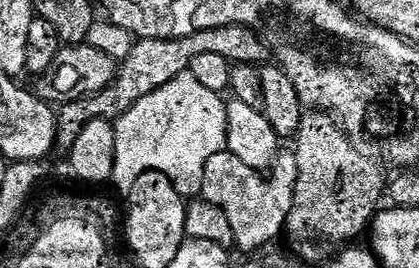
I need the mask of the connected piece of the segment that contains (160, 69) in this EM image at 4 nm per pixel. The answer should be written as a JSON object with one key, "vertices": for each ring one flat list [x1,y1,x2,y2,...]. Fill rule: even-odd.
{"vertices":[[230,25,194,33,181,39,136,40,128,57,116,68,115,77,109,83,109,87,76,101,66,101,64,105,58,106,55,114,55,140,58,148,70,151,73,143,77,143,77,135,81,135,81,131,89,123,118,121,119,117,134,107,138,100,145,99,145,95,153,95,153,91,165,87,165,83,177,79,177,75,188,72,193,59,197,59,197,55,221,55,232,63,242,62,244,60,243,52,247,49,247,37,249,38,248,30]]}

